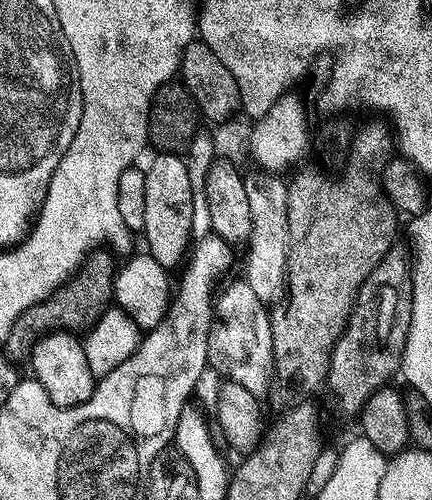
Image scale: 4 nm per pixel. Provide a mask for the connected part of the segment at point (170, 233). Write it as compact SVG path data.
M159 152L153 157L155 158L144 169L146 219L141 232L147 242L145 248L148 254L163 268L173 270L180 261L181 263L184 261L193 238L191 182L185 161L180 155Z

